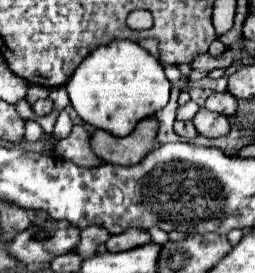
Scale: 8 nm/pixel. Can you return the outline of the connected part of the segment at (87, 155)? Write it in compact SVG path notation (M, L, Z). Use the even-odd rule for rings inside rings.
M74 126L72 134L58 142L54 154L84 168L96 168L102 164L102 160L90 148L90 132L84 126Z

